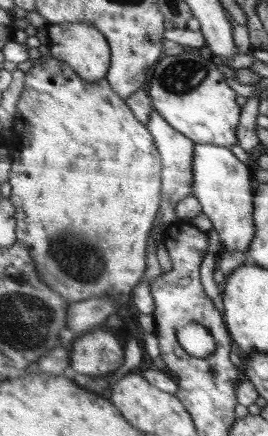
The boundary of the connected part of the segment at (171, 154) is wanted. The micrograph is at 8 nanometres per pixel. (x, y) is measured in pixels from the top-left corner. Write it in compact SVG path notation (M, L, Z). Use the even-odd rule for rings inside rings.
M153 110L151 112L149 121L146 122L145 124L147 126L147 129L150 131L150 134L153 136L154 144L156 145L156 150L158 150L158 152L159 152L159 155L160 155L162 164L164 164L164 168L162 168L162 202L160 202L160 210L162 210L162 218L161 218L161 220L159 220L159 224L162 224L162 233L161 234L160 233L156 233L156 235L154 235L154 246L157 247L157 245L159 243L162 243L162 234L163 234L164 230L166 230L166 228L168 228L168 226L170 226L171 222L176 219L176 216L175 216L175 206L177 205L177 202L180 202L182 199L185 199L186 197L189 197L190 195L193 194L193 181L194 181L194 166L193 166L193 161L194 161L194 156L195 156L195 145L196 145L196 143L189 136L182 134L181 131L174 130L174 127L173 126L170 126L170 123L169 122L166 122L166 119L165 118L162 118L162 115L159 112L156 112L155 110Z

